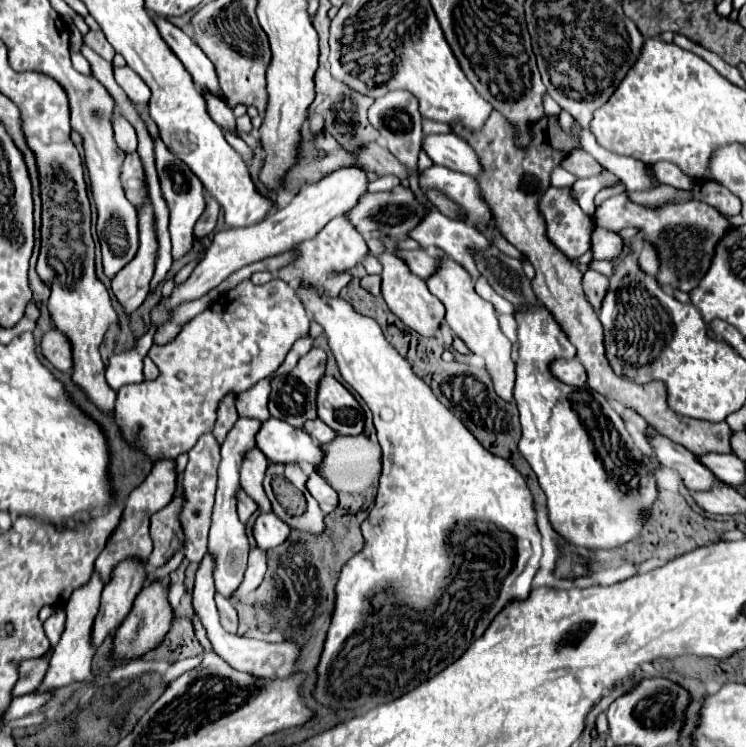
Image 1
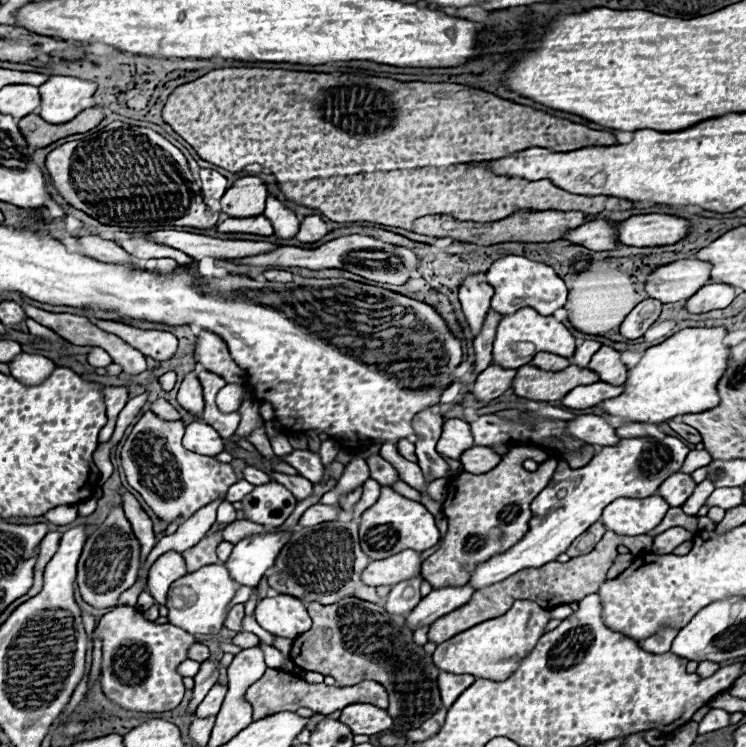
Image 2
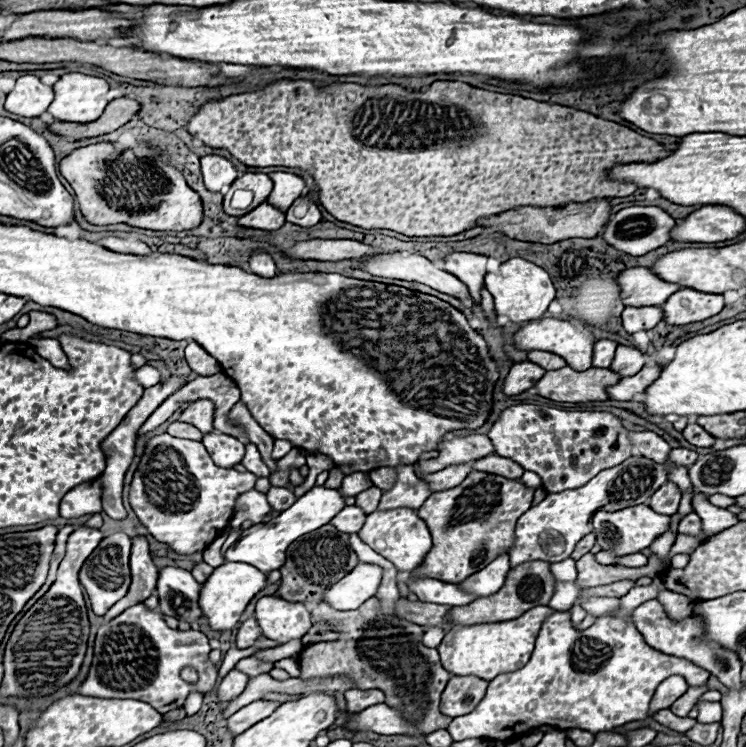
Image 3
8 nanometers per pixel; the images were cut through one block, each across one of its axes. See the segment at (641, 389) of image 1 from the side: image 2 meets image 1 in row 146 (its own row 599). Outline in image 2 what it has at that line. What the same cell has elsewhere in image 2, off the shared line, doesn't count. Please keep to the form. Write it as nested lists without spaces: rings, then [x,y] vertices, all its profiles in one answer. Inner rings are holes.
[[[606,532],[604,538],[598,542],[598,546],[586,556],[572,558],[570,562],[564,562],[564,564],[548,562],[540,568],[520,570],[514,576],[508,576],[508,580],[502,580],[502,582],[490,584],[482,590],[476,590],[476,594],[472,596],[472,600],[468,604],[464,604],[464,608],[458,608],[456,612],[448,612],[448,616],[442,616],[440,620],[436,620],[430,626],[428,640],[440,644],[440,642],[456,636],[458,632],[472,628],[474,624],[498,618],[498,616],[506,614],[516,600],[532,600],[532,602],[540,604],[542,608],[552,608],[552,606],[570,604],[570,602],[582,600],[588,594],[594,594],[600,588],[600,584],[606,580],[606,572],[618,556],[618,554],[612,554],[612,540],[622,540],[622,536],[616,536],[614,532]]]

